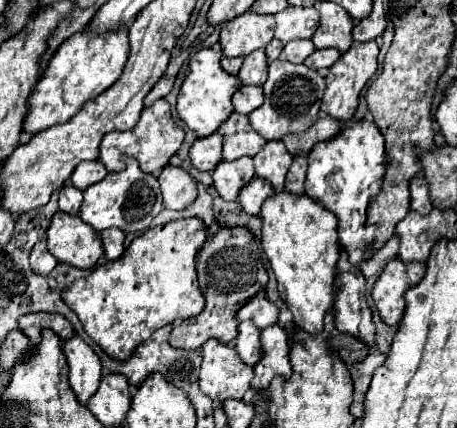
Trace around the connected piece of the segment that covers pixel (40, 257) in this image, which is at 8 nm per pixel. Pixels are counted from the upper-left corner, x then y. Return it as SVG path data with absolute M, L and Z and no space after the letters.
M45 239L37 241L35 247L33 247L33 251L31 251L31 267L33 267L33 271L39 273L39 275L45 275L45 273L49 273L55 265L57 265L57 259L47 251Z

